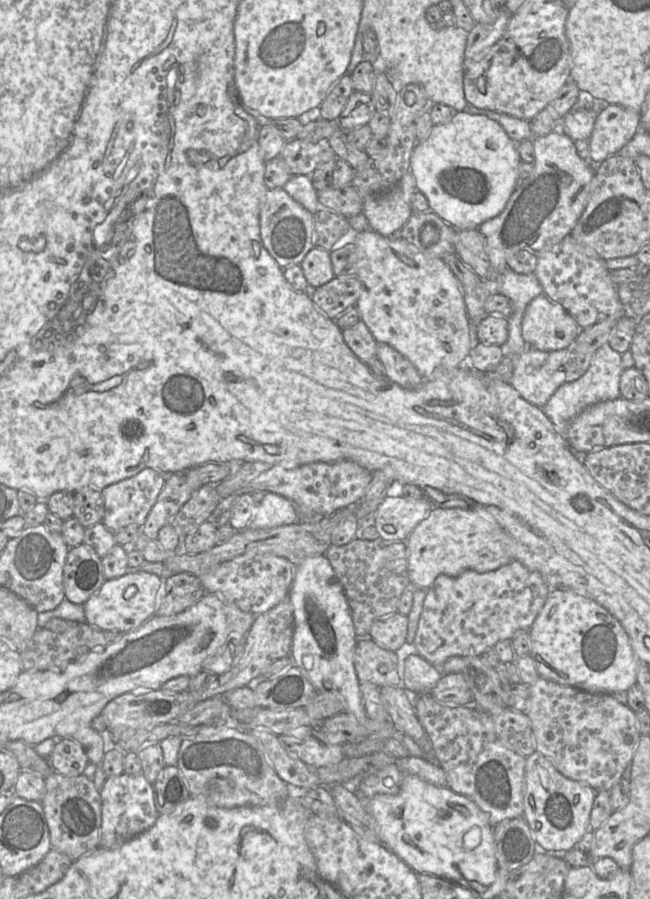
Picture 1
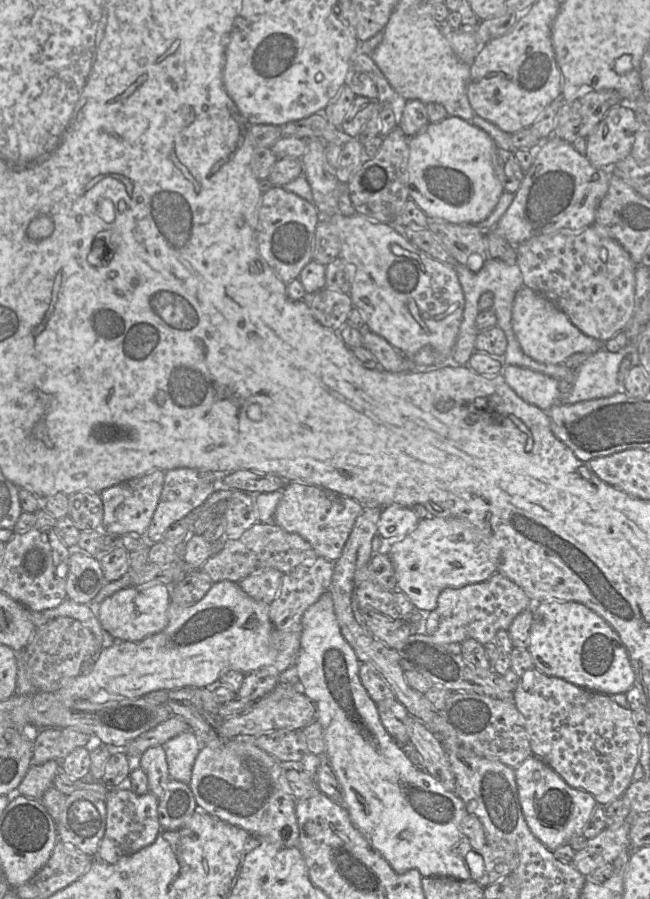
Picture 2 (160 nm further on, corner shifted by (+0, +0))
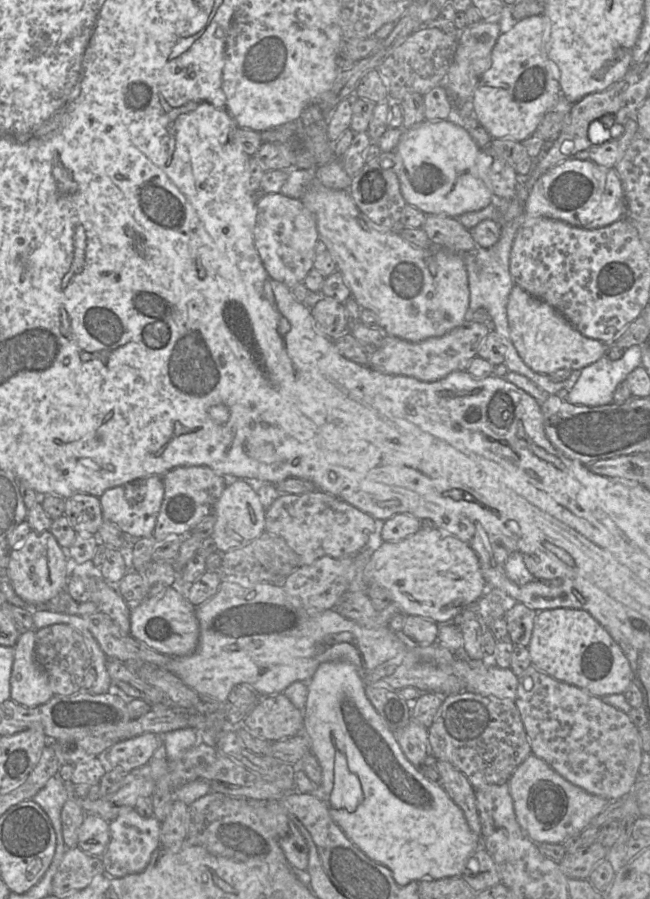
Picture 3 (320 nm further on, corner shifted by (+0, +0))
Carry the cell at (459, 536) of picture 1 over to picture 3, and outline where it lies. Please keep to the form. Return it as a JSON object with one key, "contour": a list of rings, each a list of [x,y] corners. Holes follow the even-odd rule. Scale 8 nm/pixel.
{"contour":[[[438,528],[430,530],[419,529],[419,531],[417,531],[415,534],[397,542],[383,541],[378,549],[373,551],[370,556],[369,561],[364,569],[364,579],[366,582],[366,588],[368,583],[377,583],[386,588],[391,595],[391,601],[400,607],[404,615],[420,616],[432,620],[439,625],[450,623],[455,620],[466,607],[474,604],[488,589],[481,572],[478,557],[475,552],[466,543]]]}

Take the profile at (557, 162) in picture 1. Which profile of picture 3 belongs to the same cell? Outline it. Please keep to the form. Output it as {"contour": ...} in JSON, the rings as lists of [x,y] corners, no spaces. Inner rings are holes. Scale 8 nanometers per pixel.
{"contour":[[[568,159],[543,174],[529,192],[524,206],[526,221],[548,218],[584,229],[599,229],[627,215],[621,180],[614,168],[595,162]]]}

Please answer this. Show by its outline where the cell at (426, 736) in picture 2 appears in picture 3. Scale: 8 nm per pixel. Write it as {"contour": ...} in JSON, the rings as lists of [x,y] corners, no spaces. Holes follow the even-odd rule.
{"contour":[[[437,760],[435,766],[443,789],[449,798],[461,808],[472,832],[481,837],[481,823],[474,787],[468,778],[449,762]]]}

